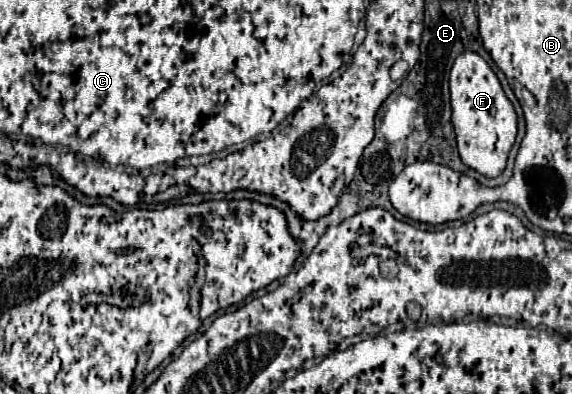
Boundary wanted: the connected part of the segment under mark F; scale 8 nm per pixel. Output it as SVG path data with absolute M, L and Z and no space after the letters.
M460 53L450 71L450 95L452 125L462 161L486 177L498 177L504 171L508 153L516 141L518 119L496 73L478 53Z

